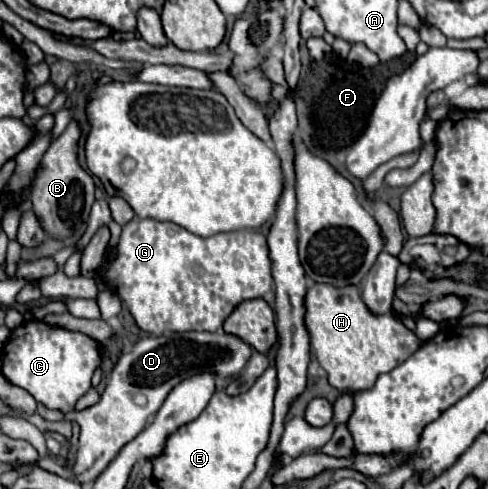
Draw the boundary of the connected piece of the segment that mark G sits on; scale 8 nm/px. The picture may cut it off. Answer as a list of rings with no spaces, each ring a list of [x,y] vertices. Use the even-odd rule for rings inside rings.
[[[146,218],[140,222],[132,220],[122,226],[122,236],[118,242],[118,258],[114,262],[104,264],[100,276],[104,284],[112,286],[118,292],[118,296],[128,306],[132,318],[136,320],[136,324],[152,336],[162,336],[164,332],[190,332],[190,330],[216,332],[242,300],[262,298],[274,286],[272,262],[268,256],[264,234],[242,228],[202,238],[174,222],[160,222],[154,218]],[[198,266],[202,268],[200,274],[196,272]]]

